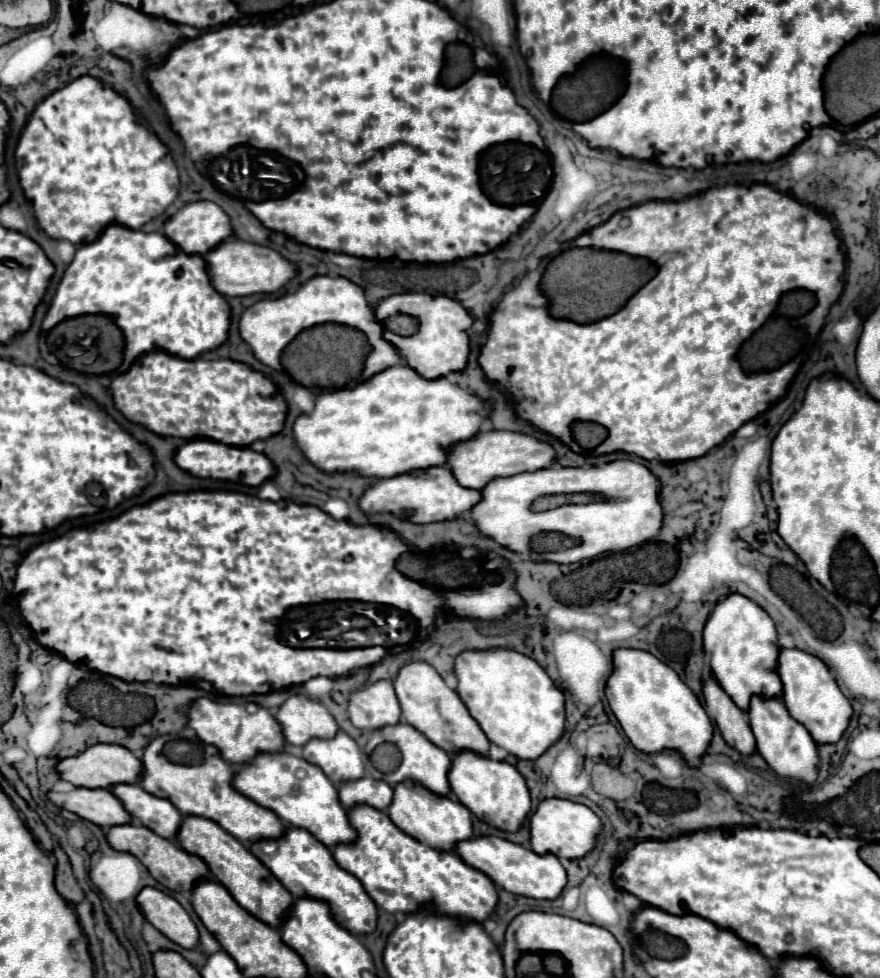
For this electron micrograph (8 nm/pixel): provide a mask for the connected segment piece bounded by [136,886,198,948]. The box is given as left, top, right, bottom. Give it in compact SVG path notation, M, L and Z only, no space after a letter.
M146 886L136 896L136 904L140 906L144 918L154 928L158 928L166 938L180 944L182 948L196 948L198 944L196 924L172 896Z

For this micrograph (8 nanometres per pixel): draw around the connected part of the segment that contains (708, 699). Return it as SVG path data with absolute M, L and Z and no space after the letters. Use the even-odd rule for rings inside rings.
M712 676L702 682L702 692L706 712L720 728L728 746L736 748L742 754L752 754L756 742L752 740L752 730L748 728L746 712L732 702L732 698L722 690L722 686Z

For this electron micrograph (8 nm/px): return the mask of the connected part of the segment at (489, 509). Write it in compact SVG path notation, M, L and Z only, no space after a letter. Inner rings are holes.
M616 460L606 466L592 468L562 468L552 466L536 472L522 472L508 478L494 478L482 490L482 500L466 512L466 518L478 528L480 536L496 540L500 546L530 554L528 542L534 534L558 532L570 538L582 540L582 544L571 548L543 554L546 561L558 564L572 564L582 560L593 560L602 552L626 550L630 546L642 544L658 534L662 524L662 512L658 502L658 482L652 472L632 460ZM588 492L602 494L604 500L594 500L590 504L560 506L542 512L530 510L532 500L539 496Z

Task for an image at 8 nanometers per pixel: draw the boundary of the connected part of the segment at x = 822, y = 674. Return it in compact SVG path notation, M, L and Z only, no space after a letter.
M782 648L778 656L778 668L776 668L780 680L782 680L782 700L790 712L790 716L800 722L810 736L818 744L832 744L838 742L844 730L850 724L852 718L852 706L848 698L840 692L834 676L826 668L826 664L798 648Z

